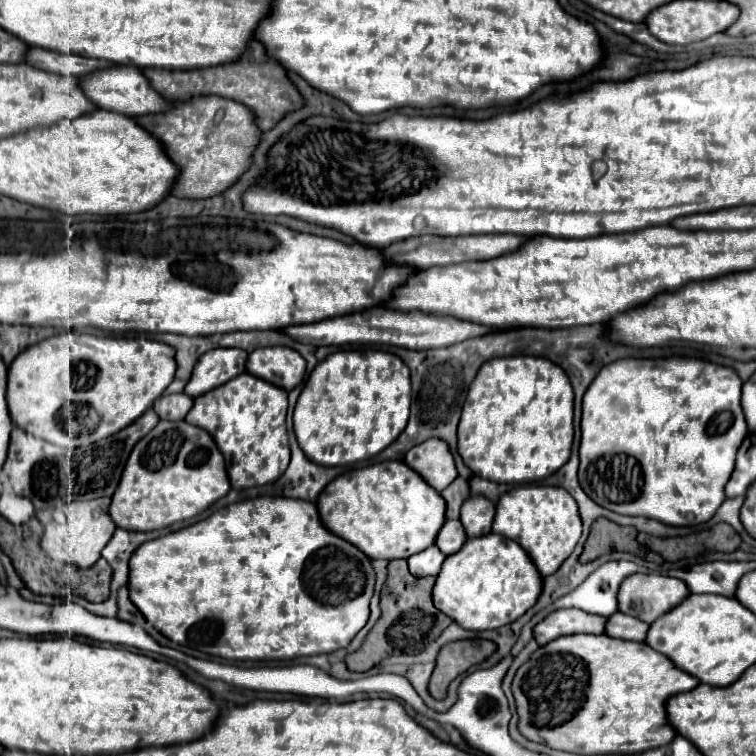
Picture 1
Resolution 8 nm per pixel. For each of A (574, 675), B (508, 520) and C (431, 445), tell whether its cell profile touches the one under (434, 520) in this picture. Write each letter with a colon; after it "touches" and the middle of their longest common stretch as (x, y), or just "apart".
A: apart
B: apart
C: touches (421, 476)

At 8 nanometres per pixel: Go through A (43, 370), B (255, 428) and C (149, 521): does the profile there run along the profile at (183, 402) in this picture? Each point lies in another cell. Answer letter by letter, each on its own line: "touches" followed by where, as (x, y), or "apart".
A: touches (157, 398)
B: touches (189, 410)
C: touches (172, 420)

